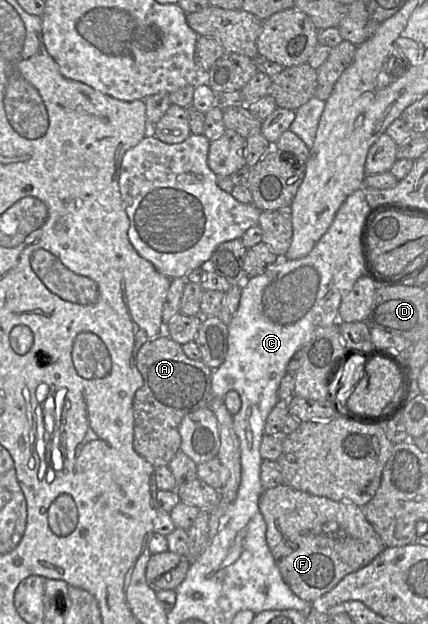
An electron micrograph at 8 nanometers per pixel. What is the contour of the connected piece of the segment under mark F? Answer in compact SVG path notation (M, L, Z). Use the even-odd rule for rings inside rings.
M287 485L265 489L258 507L266 523L266 542L283 581L300 599L312 603L332 590L346 575L368 565L386 546L365 518L363 509L352 502L334 501L296 490Z

